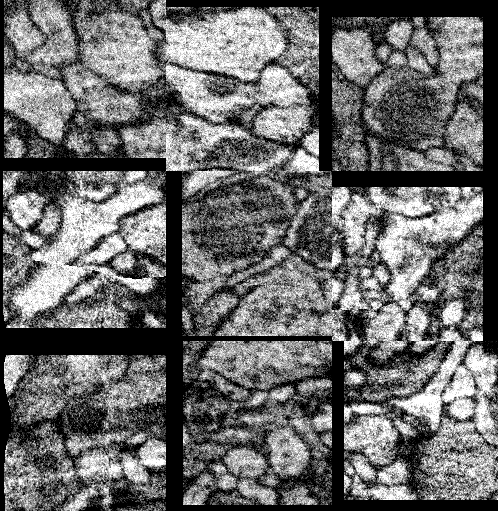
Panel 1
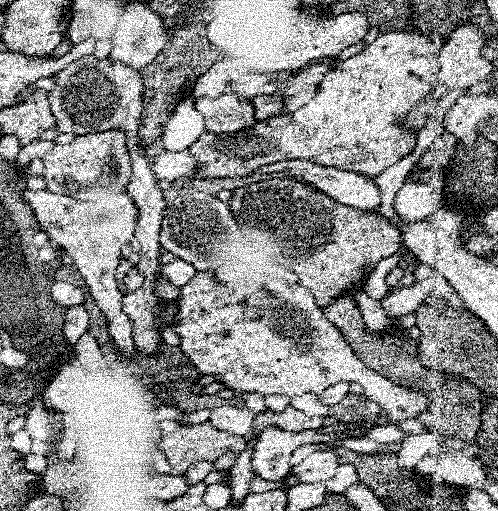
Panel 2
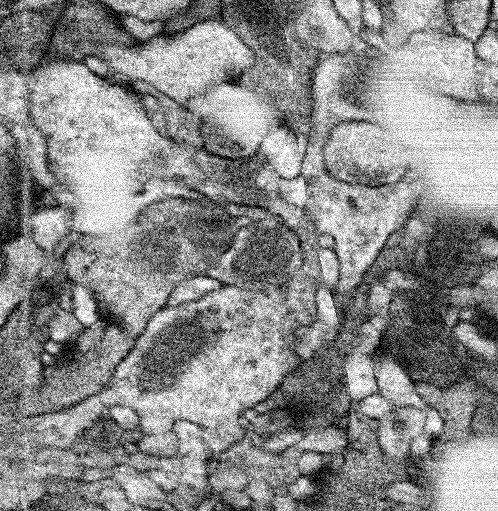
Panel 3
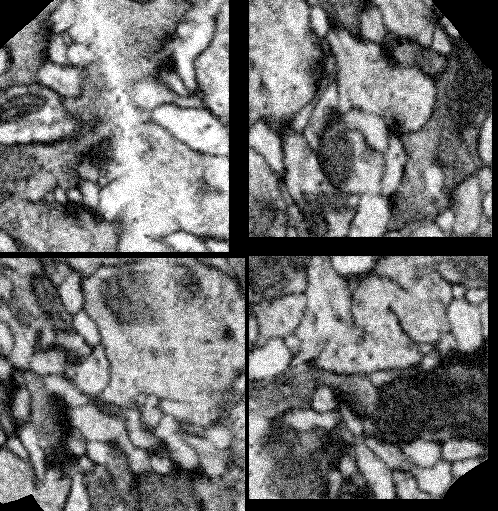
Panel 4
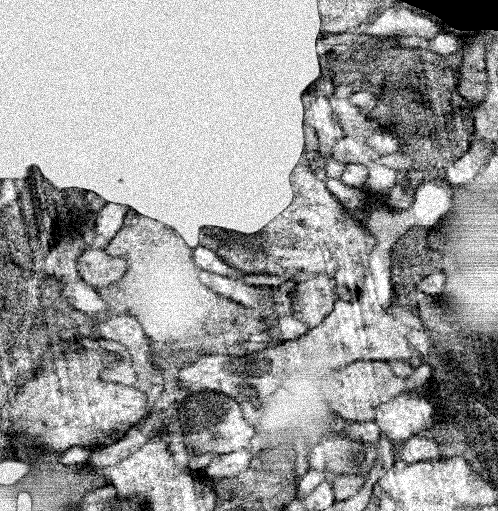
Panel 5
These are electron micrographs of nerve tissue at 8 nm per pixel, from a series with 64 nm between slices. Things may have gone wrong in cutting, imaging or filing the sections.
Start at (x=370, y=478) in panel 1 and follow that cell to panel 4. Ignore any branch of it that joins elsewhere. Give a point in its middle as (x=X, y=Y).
(x=100, y=453)

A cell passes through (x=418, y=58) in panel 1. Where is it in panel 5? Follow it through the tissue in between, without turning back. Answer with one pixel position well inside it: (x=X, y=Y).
(x=429, y=490)

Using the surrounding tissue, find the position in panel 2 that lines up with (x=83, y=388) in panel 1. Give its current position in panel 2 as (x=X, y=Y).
(x=461, y=377)

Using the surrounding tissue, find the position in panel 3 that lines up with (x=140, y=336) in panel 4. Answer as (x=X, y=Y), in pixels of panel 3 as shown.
(x=193, y=383)

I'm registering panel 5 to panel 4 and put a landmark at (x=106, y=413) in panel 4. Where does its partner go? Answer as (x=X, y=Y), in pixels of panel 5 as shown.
(x=311, y=127)

